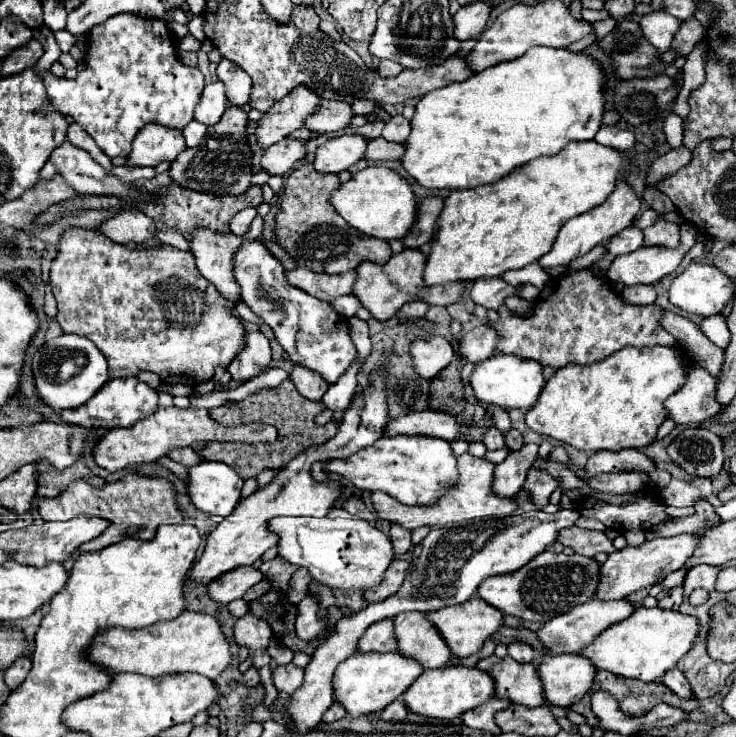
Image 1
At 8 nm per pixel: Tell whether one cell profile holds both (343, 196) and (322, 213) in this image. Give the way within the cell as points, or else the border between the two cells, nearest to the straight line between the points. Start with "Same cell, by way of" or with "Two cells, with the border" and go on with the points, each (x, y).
Two cells, with the border (340, 183), (339, 188), (331, 194), (331, 206), (356, 231), (362, 232), (371, 238), (388, 241)

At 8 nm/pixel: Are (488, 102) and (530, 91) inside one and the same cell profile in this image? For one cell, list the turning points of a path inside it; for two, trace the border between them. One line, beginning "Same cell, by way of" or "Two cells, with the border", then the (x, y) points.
Same cell, by way of (509, 99)

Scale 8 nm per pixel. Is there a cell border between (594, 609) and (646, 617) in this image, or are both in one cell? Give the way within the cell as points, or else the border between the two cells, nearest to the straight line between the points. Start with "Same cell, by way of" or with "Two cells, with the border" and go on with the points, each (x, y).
Two cells, with the border (579, 653), (585, 646), (594, 642), (601, 632), (618, 624), (621, 620), (625, 620), (636, 609)

